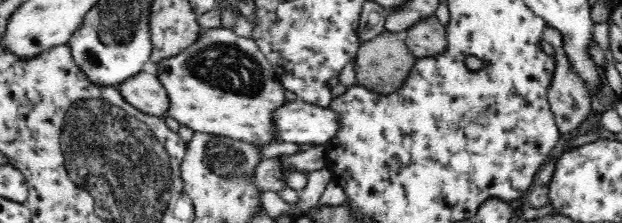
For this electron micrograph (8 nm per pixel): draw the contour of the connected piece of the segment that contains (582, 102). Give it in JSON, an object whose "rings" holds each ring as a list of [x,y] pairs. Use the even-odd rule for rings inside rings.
{"rings":[[[558,50],[554,58],[556,69],[548,87],[547,98],[558,130],[566,134],[576,130],[590,115],[591,94],[563,51]]]}

